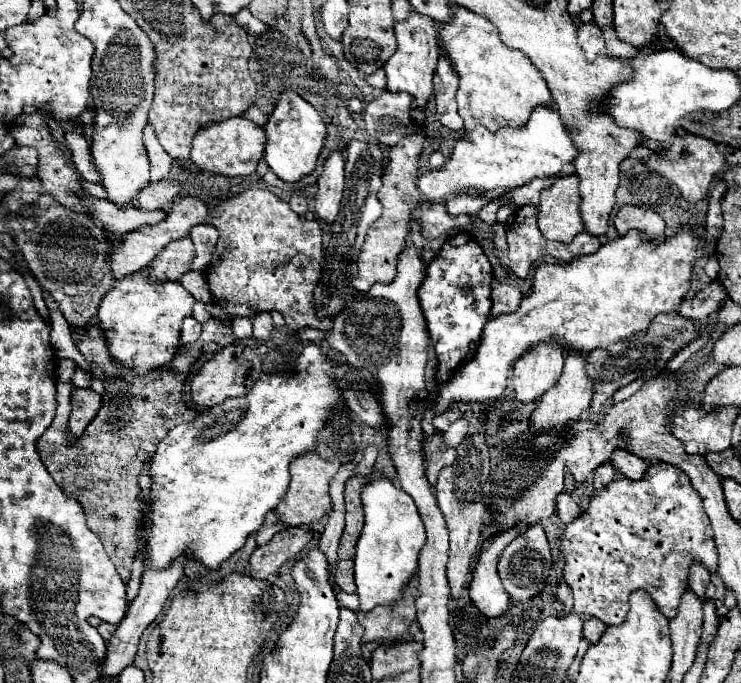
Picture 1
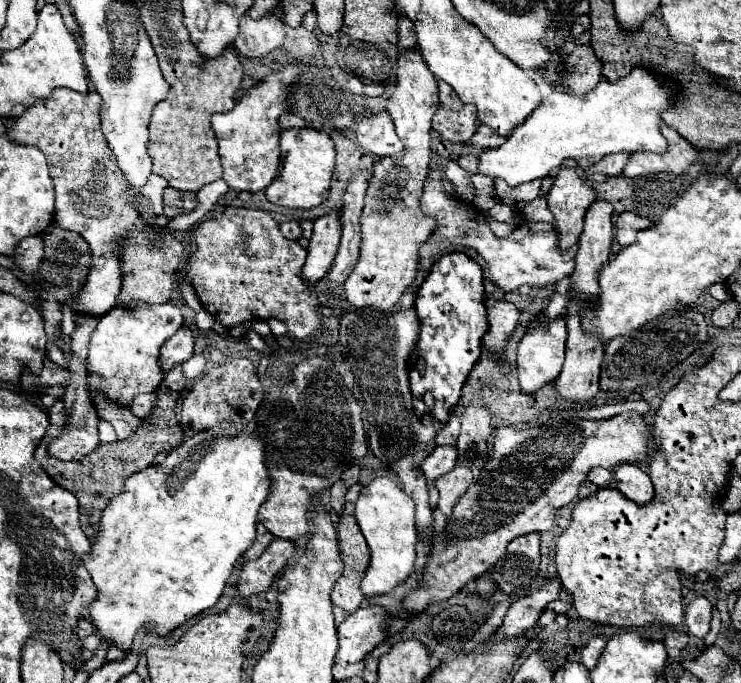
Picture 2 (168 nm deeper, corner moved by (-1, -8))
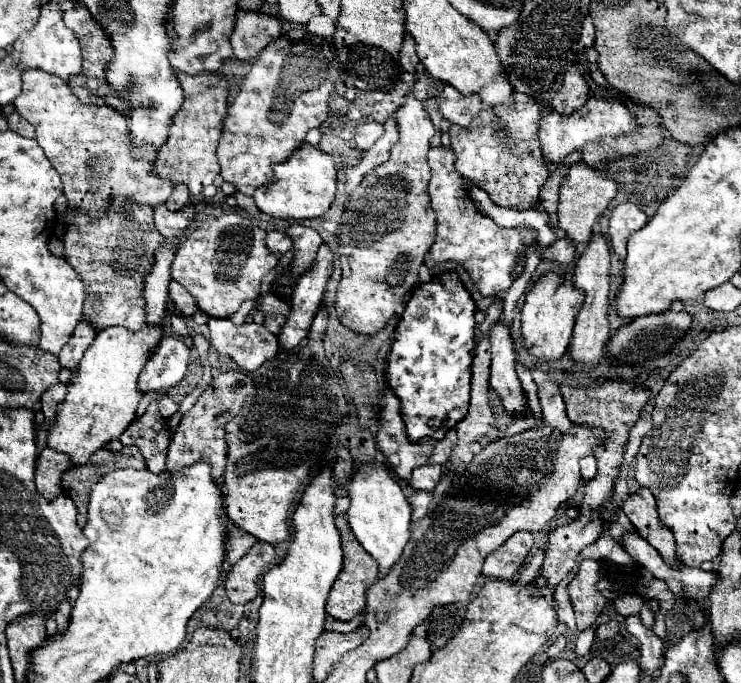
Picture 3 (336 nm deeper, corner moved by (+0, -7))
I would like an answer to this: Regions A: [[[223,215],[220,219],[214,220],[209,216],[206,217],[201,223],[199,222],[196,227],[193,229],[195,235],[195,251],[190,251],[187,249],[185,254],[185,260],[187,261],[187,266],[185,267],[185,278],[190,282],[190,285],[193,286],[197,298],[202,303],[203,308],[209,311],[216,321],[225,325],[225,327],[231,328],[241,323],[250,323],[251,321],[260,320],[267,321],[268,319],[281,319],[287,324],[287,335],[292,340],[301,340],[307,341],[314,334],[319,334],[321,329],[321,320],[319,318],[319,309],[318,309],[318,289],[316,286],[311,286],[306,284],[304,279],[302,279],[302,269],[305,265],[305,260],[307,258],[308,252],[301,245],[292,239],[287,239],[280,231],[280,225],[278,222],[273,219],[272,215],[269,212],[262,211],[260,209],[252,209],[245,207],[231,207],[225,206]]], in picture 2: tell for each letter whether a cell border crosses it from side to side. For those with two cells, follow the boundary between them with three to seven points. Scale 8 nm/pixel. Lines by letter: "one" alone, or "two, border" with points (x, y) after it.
A: one

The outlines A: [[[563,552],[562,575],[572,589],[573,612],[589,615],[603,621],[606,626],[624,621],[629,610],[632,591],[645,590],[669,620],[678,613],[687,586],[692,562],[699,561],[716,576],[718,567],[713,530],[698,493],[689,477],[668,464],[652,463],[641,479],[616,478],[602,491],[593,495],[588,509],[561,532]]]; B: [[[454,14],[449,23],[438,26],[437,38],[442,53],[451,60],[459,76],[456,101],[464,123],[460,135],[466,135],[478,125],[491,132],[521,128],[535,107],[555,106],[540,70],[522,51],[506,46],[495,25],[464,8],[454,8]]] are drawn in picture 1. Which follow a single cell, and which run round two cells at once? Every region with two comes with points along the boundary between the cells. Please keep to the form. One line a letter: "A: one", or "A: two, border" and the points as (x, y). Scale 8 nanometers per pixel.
A: one
B: one

